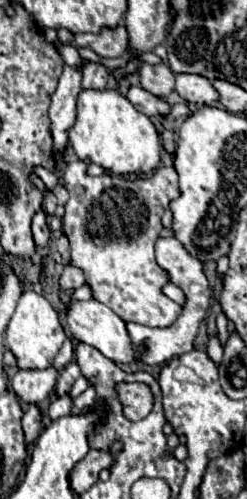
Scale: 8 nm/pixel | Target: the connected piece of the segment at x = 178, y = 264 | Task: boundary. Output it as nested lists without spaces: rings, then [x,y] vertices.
[[[173,237],[159,239],[155,243],[155,257],[157,257],[157,263],[161,267],[165,267],[165,271],[169,275],[169,283],[181,287],[187,301],[183,305],[183,313],[179,315],[179,319],[171,327],[151,329],[151,327],[145,327],[145,325],[127,323],[127,331],[129,331],[131,339],[135,343],[145,343],[147,345],[143,361],[149,363],[149,365],[167,363],[169,359],[179,357],[179,355],[183,355],[183,353],[187,353],[187,351],[193,349],[193,339],[197,335],[197,329],[199,329],[201,321],[207,315],[209,301],[211,301],[211,289],[209,289],[209,281],[207,281],[207,277],[203,273],[203,265],[199,263],[199,259],[191,259],[191,255],[187,255],[187,251],[183,251],[183,245],[177,239],[173,239]]]

